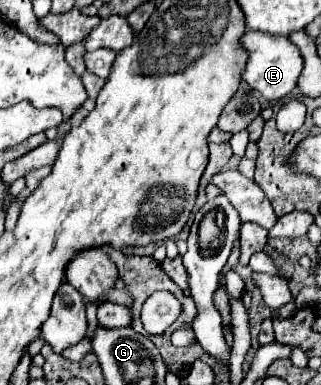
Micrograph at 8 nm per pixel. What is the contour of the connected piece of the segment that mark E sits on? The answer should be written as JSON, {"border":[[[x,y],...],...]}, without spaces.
{"border":[[[246,31],[242,37],[242,43],[250,53],[242,79],[268,101],[278,101],[286,97],[296,87],[298,75],[302,73],[302,67],[304,67],[304,57],[300,49],[286,37],[262,35],[260,31]]]}

